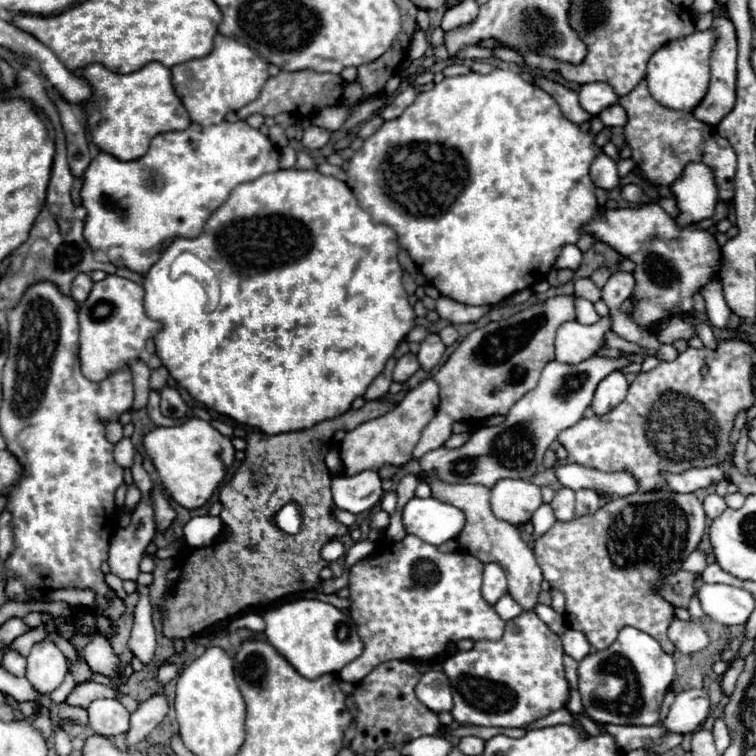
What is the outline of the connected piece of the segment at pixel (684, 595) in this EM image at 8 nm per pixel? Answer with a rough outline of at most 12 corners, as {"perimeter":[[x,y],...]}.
{"perimeter":[[678,570],[660,594],[678,608],[688,608],[696,592],[696,574]]}

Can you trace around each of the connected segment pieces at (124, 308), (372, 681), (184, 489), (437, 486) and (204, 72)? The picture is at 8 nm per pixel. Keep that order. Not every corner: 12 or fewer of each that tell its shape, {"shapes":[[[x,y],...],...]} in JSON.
{"shapes":[[[106,276],[80,304],[80,364],[104,380],[160,324],[140,284]],[[412,662],[376,666],[346,698],[354,754],[436,734]],[[206,420],[154,428],[144,448],[166,492],[200,508],[234,462]],[[428,478],[464,510],[460,548],[504,568],[510,596],[538,604],[542,570],[520,530],[490,510],[490,488]],[[216,34],[208,56],[172,68],[200,126],[254,102],[268,62]]]}

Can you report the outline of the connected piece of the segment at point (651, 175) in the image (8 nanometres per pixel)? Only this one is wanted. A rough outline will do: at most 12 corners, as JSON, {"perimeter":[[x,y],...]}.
{"perimeter":[[640,82],[618,104],[642,180],[670,186],[690,162],[734,198],[736,154],[714,126],[660,106]]}

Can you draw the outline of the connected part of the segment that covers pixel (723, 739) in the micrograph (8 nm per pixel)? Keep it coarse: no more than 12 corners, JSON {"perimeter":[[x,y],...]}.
{"perimeter":[[722,718],[714,722],[716,748],[722,752],[730,744],[730,732]]}

